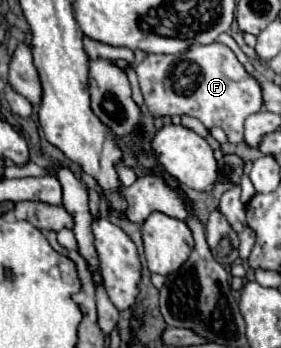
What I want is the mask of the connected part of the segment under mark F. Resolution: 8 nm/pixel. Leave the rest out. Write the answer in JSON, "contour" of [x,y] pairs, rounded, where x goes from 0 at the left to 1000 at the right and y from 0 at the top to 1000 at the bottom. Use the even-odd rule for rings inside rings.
{"contour":[[[794,124],[680,129],[651,152],[530,152],[488,187],[488,221],[516,302],[537,330],[680,330],[730,365],[786,365],[815,411],[865,405],[865,353],[886,330],[936,319],[936,267],[907,221],[851,181],[836,152]]]}

